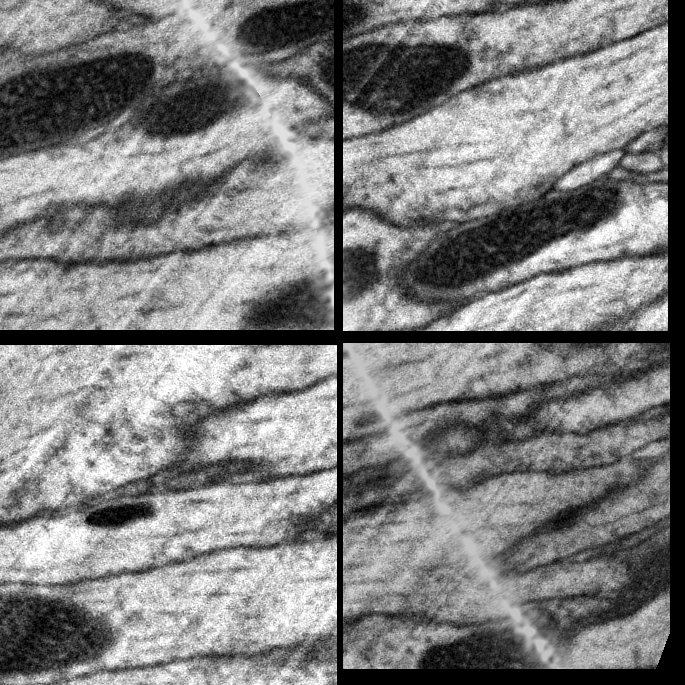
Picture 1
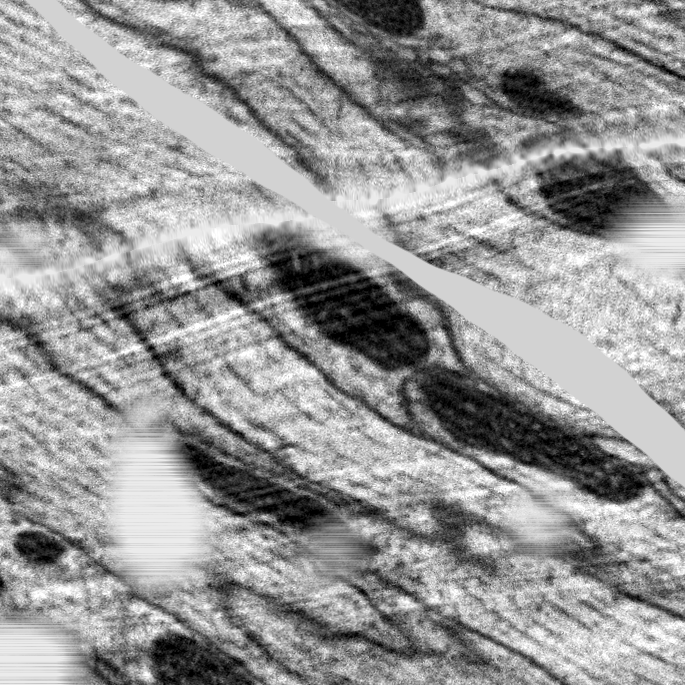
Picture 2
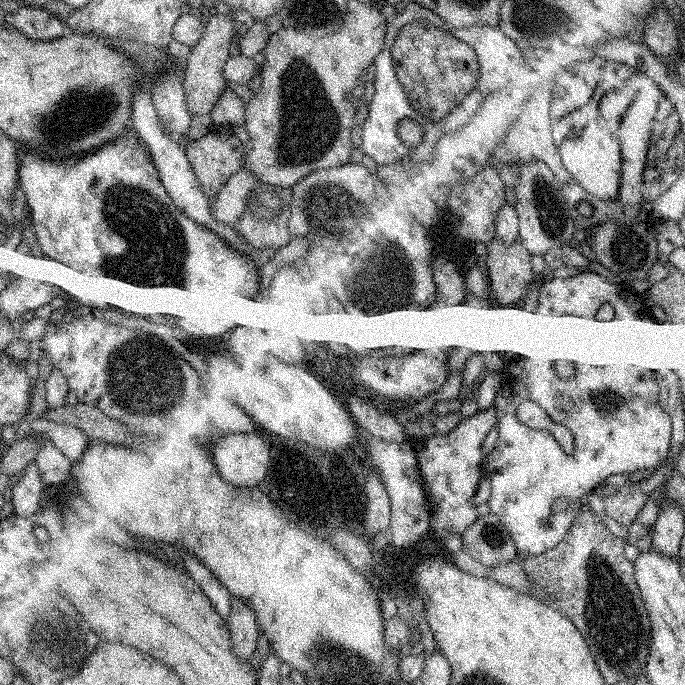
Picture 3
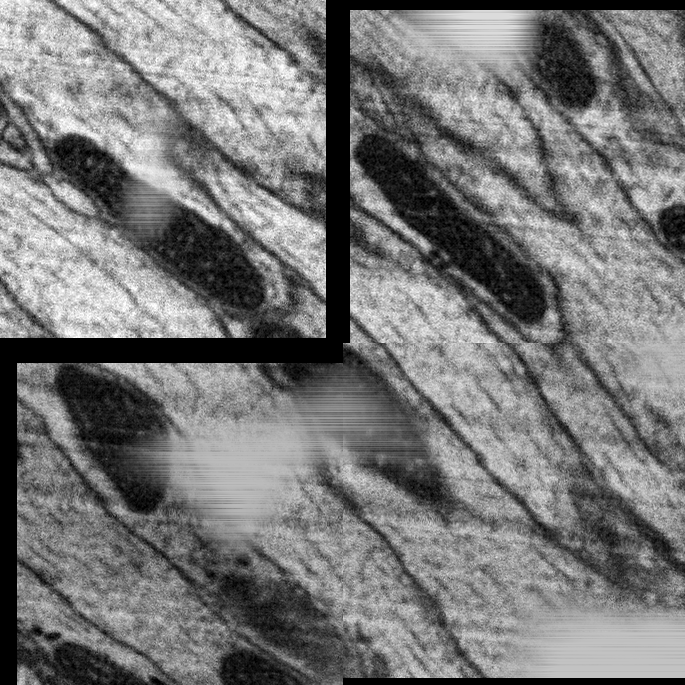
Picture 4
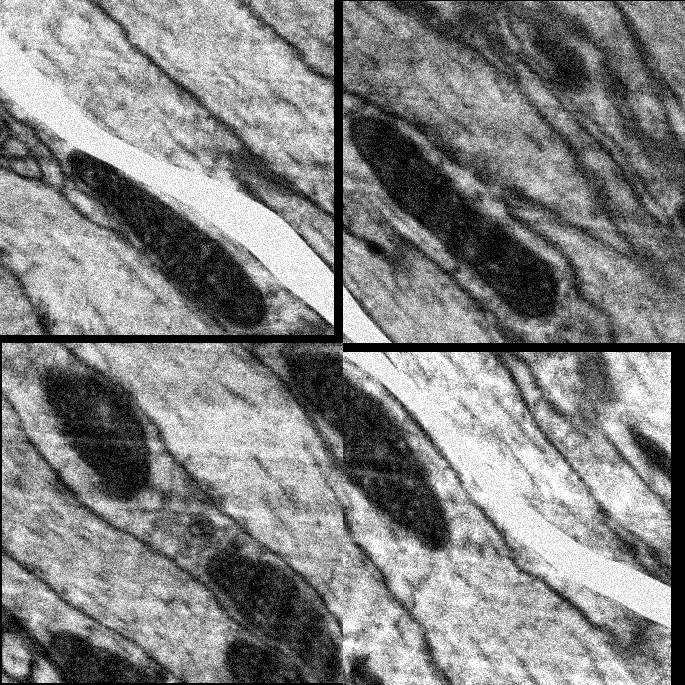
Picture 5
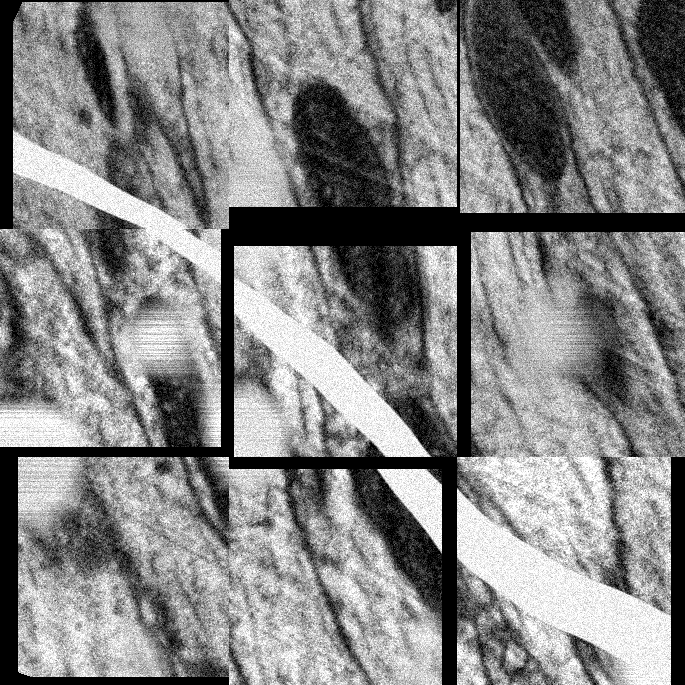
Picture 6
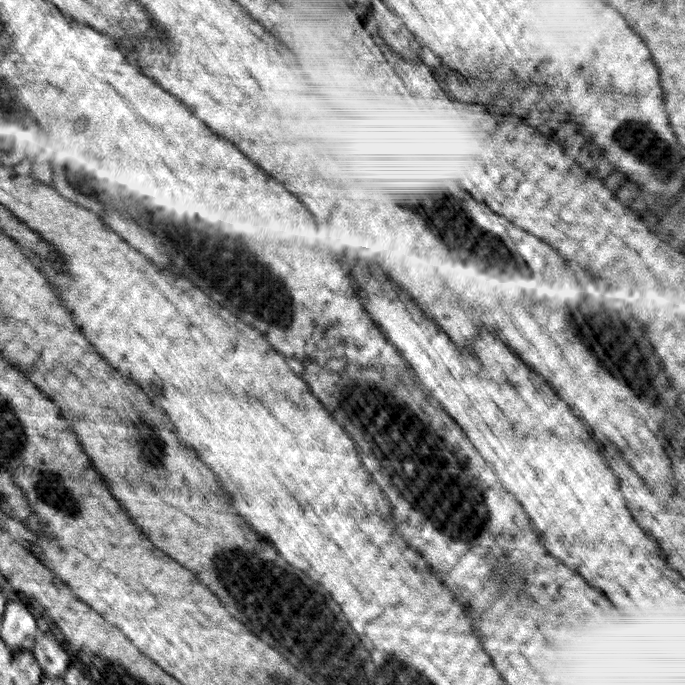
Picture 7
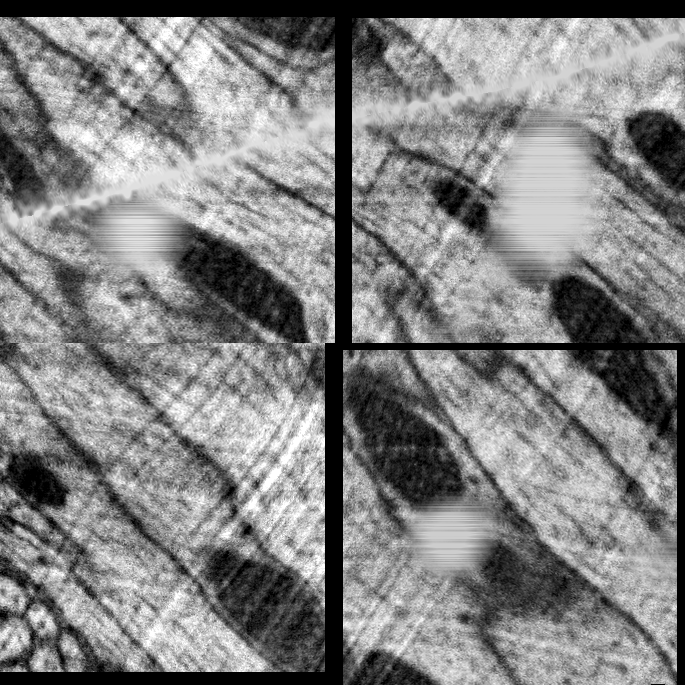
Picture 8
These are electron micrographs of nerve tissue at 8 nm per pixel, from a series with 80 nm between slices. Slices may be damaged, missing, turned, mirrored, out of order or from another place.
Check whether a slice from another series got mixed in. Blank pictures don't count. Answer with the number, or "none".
3

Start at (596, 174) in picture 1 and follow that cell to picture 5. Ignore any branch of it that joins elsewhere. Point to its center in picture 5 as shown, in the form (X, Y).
(92, 209)

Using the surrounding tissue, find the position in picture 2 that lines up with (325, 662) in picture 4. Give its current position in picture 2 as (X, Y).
(326, 27)

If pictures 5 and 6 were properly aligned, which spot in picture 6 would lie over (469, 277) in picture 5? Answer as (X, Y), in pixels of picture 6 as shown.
(201, 358)

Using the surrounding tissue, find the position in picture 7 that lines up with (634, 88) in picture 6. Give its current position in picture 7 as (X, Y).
(174, 666)

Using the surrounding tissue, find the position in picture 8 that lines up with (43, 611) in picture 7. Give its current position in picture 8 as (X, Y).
(32, 590)

